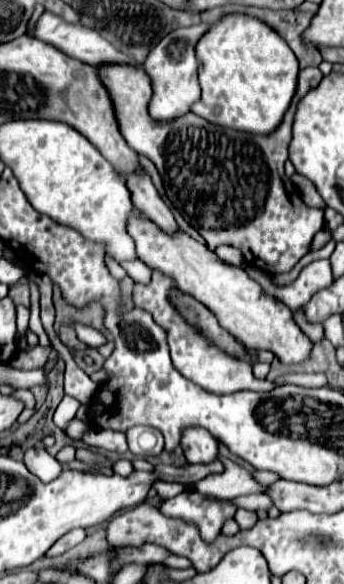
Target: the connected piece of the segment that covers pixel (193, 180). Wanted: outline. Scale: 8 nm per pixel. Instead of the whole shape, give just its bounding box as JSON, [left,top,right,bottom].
[98,66,326,276]

